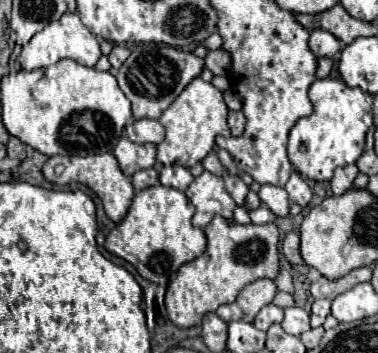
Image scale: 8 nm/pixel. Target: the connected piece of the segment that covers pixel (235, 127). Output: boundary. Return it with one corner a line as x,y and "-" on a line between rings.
230,111
228,113
228,127
230,127
232,135
242,135
244,125
246,125
246,117
242,115
242,111

